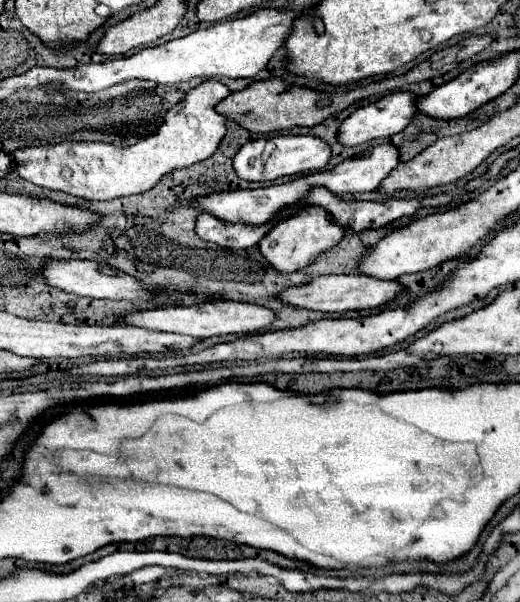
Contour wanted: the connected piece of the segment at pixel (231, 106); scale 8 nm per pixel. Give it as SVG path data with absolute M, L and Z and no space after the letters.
M420 63L414 69L410 69L406 75L402 77L394 77L394 79L384 79L378 83L370 83L366 87L358 87L346 93L318 93L314 89L308 87L296 87L292 83L286 83L280 77L270 77L264 81L254 81L250 87L246 87L244 91L238 93L230 93L218 107L216 111L220 111L224 117L236 121L238 125L242 125L244 129L252 131L252 133L274 133L274 131L282 131L282 129L290 129L294 125L302 125L302 127L312 127L322 123L324 119L332 117L334 113L346 109L348 105L372 97L372 95L384 95L386 91L394 91L400 89L406 83L418 83L418 81L426 81L432 79L436 75L442 75L444 71L432 69L430 63Z

